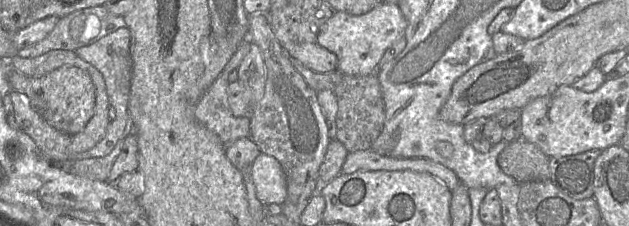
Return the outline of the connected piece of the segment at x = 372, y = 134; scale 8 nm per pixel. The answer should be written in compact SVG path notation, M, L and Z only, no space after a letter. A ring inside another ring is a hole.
M291 58L294 68L303 76L307 84L317 93L330 90L336 96L338 112L336 115L336 139L349 152L370 149L380 136L385 121L385 104L377 73L366 76L351 76L339 71L318 73Z

